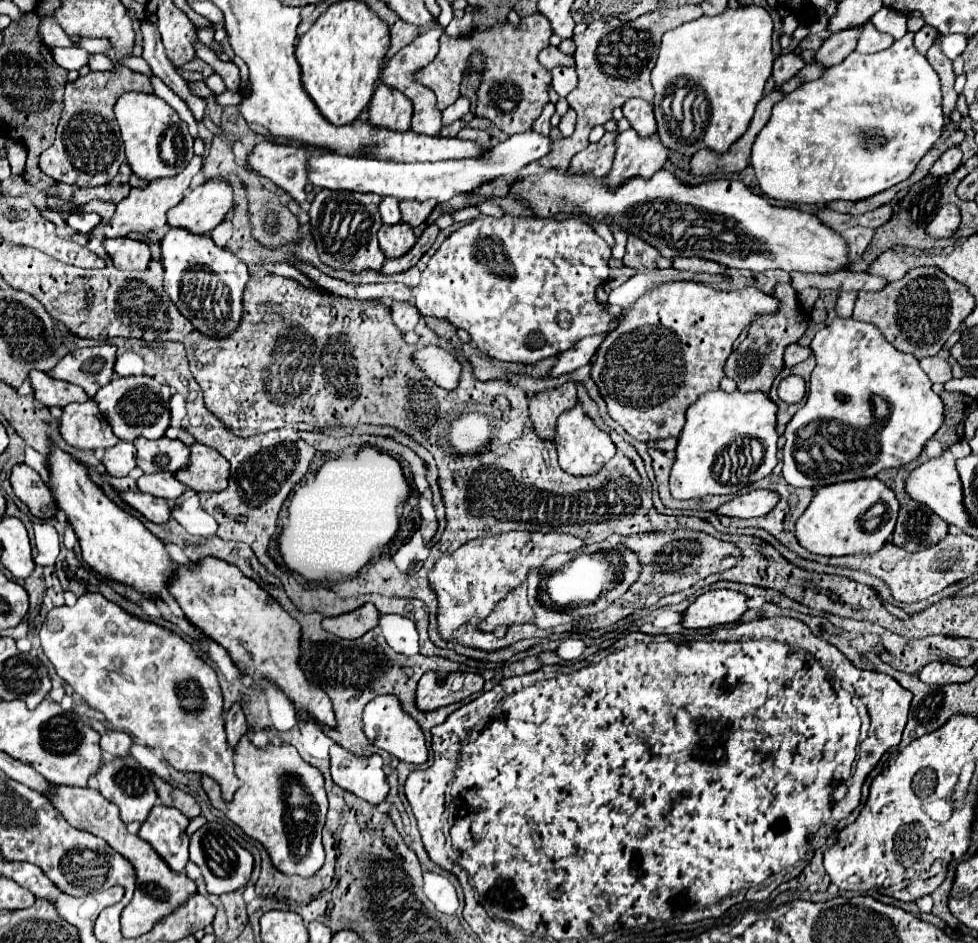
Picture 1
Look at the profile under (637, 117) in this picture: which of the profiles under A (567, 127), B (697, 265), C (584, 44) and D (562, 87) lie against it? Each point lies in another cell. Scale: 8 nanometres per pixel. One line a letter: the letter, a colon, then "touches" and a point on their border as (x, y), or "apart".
A: apart
B: apart
C: touches (638, 97)
D: apart

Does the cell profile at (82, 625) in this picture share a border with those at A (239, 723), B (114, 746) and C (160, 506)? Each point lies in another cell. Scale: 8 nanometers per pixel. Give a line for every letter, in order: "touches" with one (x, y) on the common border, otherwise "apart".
A: touches (226, 733)
B: touches (121, 731)
C: apart

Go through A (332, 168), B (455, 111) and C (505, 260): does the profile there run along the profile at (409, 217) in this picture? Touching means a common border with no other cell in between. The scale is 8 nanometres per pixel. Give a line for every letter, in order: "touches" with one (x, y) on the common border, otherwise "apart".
A: touches (419, 200)
B: apart
C: apart

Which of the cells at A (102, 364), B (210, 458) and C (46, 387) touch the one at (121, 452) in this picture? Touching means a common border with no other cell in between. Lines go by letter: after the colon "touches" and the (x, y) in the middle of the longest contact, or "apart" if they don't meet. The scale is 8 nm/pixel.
A: apart
B: apart
C: apart

